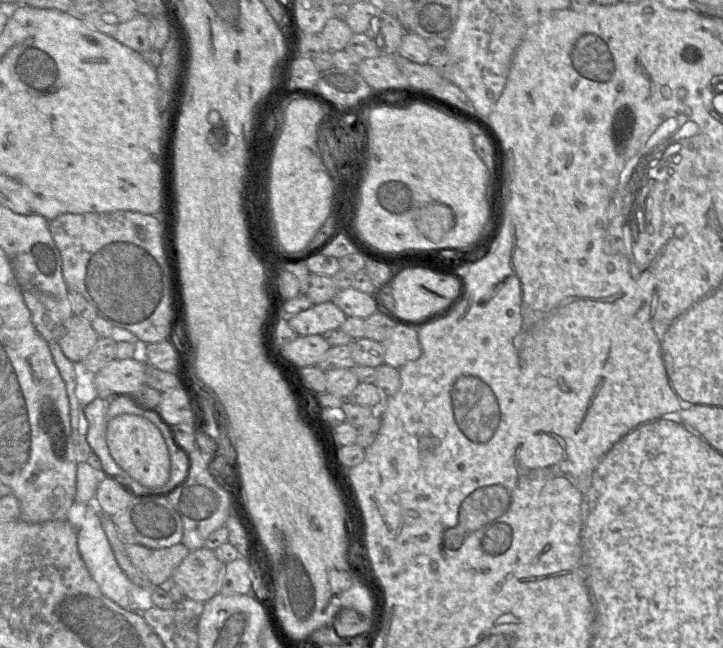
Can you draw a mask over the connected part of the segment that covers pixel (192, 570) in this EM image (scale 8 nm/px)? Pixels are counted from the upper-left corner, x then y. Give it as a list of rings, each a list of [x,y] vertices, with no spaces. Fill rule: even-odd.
[[[201,547],[189,552],[172,574],[171,580],[179,586],[185,598],[206,602],[220,593],[225,567],[226,564],[216,557],[214,550]]]

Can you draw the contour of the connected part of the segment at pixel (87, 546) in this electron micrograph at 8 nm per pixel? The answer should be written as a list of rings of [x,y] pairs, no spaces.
[[[92,498],[86,505],[85,520],[81,528],[77,531],[79,553],[103,595],[120,607],[130,610],[131,581],[118,565],[107,536],[102,528],[101,514],[104,513],[99,510],[99,503],[95,498]]]

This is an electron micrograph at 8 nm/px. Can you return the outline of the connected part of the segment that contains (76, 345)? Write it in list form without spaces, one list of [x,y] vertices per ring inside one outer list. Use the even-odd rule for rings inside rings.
[[[73,315],[66,323],[65,332],[59,344],[64,355],[75,363],[83,361],[98,339],[99,335],[90,321]]]

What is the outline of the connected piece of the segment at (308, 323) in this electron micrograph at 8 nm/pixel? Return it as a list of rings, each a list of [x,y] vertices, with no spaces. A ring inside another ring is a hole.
[[[332,301],[315,304],[307,310],[288,317],[289,326],[300,336],[322,335],[339,329],[347,316]]]

